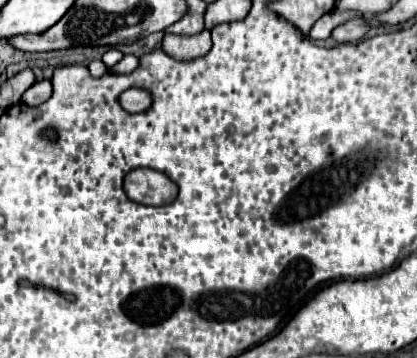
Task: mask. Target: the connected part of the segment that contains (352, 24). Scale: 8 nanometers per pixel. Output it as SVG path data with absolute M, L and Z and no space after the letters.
M353 17L333 29L333 39L339 43L359 41L367 33L367 21L363 17Z

